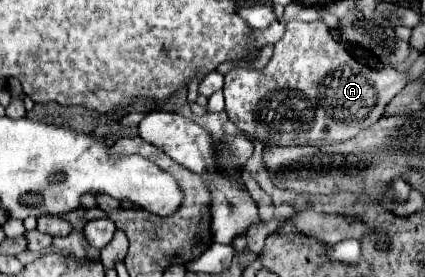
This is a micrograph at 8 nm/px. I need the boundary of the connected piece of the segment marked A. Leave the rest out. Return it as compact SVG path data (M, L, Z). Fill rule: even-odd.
M291 20L269 64L263 70L233 66L225 74L223 92L229 120L249 138L275 146L323 146L345 142L373 126L405 84L403 72L361 66L341 42L333 40L325 22Z

